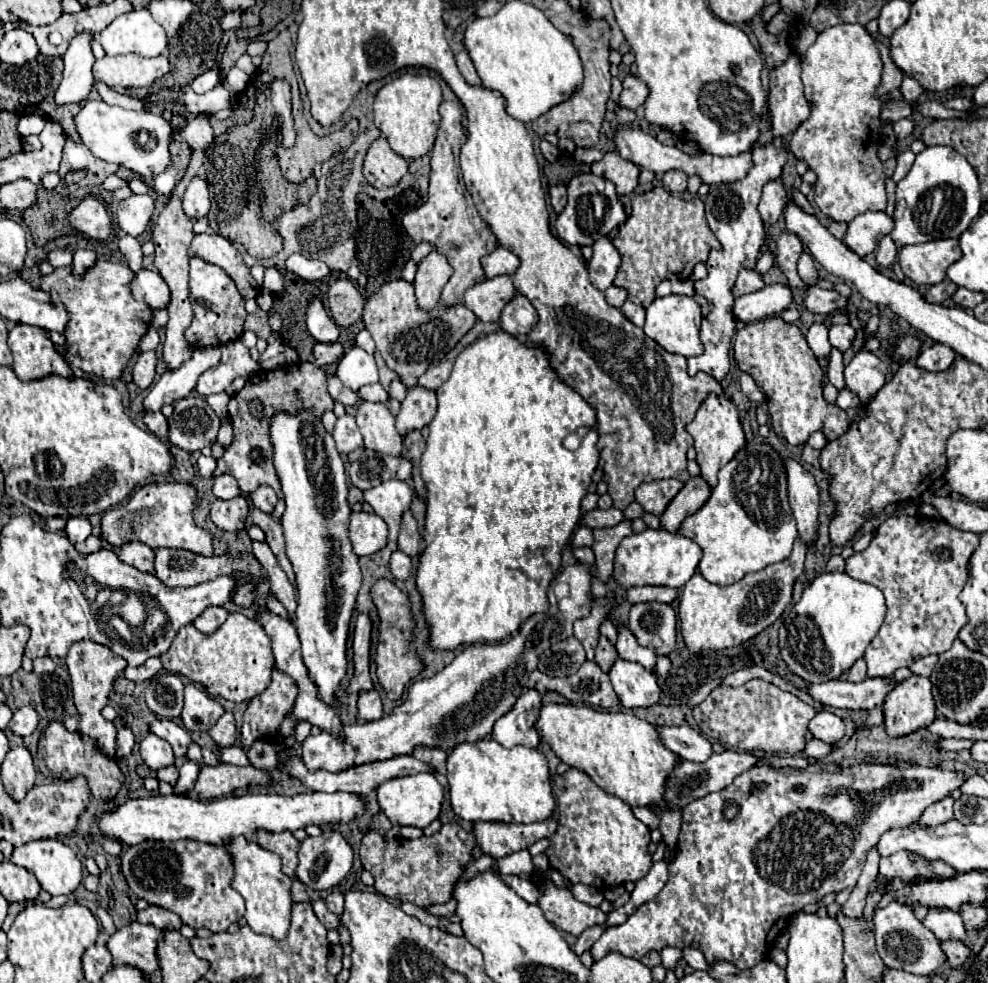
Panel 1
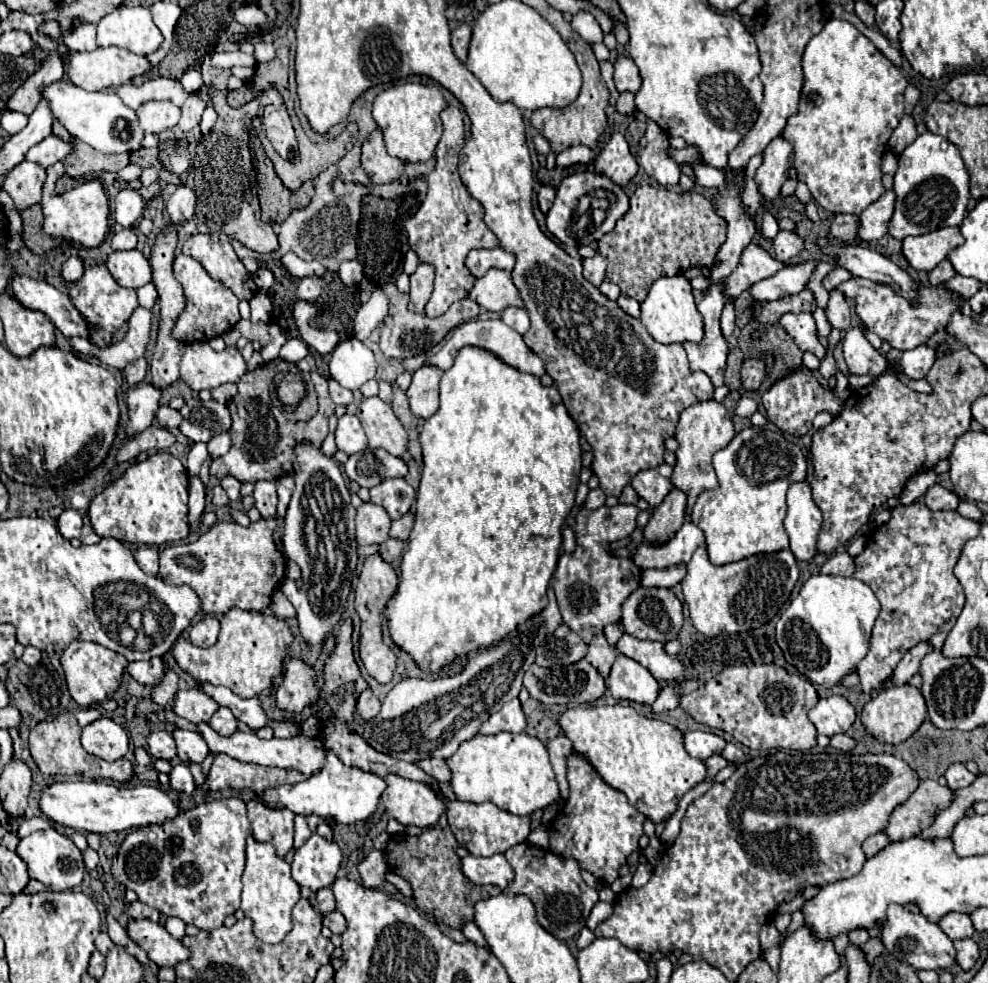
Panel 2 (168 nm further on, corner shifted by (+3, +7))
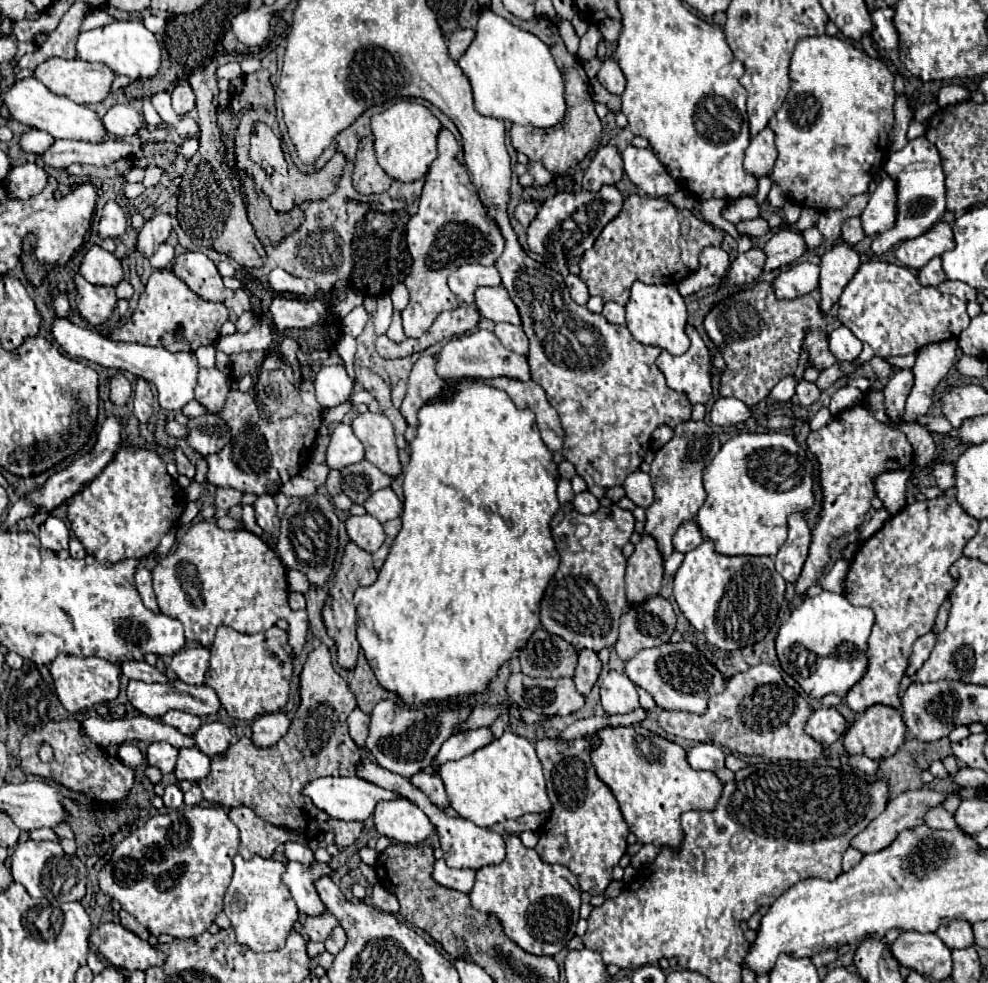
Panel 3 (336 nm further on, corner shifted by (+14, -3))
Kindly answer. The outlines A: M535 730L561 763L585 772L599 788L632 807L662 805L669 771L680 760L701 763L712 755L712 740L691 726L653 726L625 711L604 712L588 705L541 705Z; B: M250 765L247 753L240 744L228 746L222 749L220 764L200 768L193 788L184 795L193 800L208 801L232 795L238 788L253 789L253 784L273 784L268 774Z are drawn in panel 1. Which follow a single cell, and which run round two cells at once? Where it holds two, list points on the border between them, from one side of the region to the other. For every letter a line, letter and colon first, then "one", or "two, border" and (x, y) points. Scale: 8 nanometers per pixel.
A: two, border (656, 726), (655, 731), (658, 741), (681, 759)
B: two, border (220, 761), (242, 766), (249, 765)

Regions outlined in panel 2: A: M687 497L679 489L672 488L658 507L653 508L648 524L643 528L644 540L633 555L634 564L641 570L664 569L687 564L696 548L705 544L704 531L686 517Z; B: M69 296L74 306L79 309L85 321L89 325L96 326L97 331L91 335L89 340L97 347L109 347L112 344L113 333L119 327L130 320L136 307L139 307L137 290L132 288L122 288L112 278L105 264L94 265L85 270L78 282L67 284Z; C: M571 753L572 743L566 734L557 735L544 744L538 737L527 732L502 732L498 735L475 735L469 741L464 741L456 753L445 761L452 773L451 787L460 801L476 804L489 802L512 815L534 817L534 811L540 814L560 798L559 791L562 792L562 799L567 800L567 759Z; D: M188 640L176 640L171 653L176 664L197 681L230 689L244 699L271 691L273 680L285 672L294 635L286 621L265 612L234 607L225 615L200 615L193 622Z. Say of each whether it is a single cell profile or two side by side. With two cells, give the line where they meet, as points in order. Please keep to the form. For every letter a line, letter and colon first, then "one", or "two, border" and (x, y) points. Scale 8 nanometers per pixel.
A: two, border (687, 518), (667, 541), (661, 544), (643, 542)
B: one
C: two, border (546, 744), (545, 747), (551, 769), (560, 790)
D: two, border (220, 617), (218, 619), (219, 630), (217, 640), (214, 644), (200, 647), (188, 640)

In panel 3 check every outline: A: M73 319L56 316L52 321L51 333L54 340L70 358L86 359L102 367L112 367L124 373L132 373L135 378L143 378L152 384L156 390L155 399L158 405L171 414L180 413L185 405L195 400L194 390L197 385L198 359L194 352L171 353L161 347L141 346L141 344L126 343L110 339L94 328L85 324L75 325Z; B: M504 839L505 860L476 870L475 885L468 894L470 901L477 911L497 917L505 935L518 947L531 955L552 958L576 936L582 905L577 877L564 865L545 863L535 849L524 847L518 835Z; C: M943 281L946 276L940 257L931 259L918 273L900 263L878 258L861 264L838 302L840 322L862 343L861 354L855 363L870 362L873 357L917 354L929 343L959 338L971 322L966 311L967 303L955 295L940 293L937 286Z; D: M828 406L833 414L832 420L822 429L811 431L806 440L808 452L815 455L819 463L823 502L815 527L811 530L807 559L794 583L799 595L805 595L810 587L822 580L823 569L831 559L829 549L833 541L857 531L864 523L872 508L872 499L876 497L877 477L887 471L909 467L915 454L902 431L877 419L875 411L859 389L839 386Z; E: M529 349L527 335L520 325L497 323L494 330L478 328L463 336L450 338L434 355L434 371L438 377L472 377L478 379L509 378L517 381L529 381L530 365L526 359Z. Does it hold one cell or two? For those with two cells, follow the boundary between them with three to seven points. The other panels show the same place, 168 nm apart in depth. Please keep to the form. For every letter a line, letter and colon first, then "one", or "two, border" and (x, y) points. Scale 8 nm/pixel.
A: one
B: one
C: two, border (917, 273), (917, 279), (923, 286), (934, 286), (936, 288)
D: two, border (864, 398), (848, 407), (833, 415)
E: two, border (493, 331), (507, 348), (525, 356)

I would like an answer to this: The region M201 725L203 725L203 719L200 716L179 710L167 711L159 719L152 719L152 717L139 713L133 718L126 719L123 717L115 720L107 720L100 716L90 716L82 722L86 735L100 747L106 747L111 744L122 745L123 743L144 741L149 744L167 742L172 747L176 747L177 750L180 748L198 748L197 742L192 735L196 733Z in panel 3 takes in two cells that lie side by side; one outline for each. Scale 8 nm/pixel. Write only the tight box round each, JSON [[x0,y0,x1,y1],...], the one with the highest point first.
[[159,710,203,735],[82,713,198,750]]

